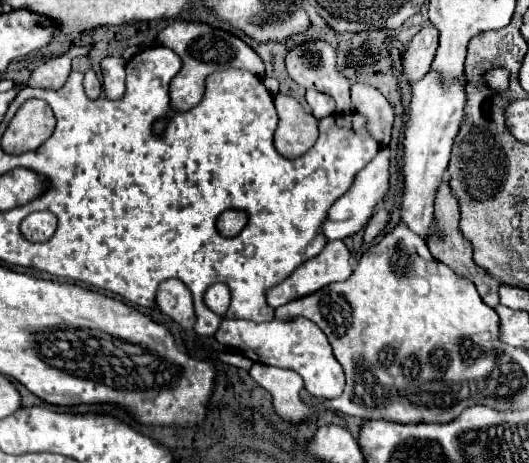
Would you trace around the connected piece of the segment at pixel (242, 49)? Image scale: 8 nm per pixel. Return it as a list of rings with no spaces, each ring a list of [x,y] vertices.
[[[175,20],[173,24],[169,24],[160,32],[157,41],[161,45],[171,48],[183,60],[183,70],[181,70],[179,78],[173,78],[173,82],[171,82],[171,88],[173,88],[171,106],[175,106],[175,110],[181,110],[181,112],[199,104],[199,98],[203,96],[203,82],[205,82],[207,74],[211,74],[215,70],[243,68],[243,70],[253,72],[259,78],[263,78],[263,74],[265,74],[263,60],[257,56],[257,52],[249,44],[245,44],[241,38],[233,36],[231,32],[213,28],[203,22]]]

